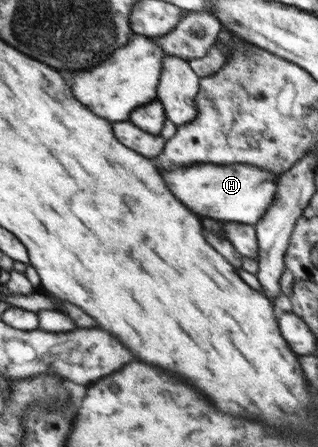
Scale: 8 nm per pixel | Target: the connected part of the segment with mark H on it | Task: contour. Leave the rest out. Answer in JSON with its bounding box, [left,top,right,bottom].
[161,163,281,225]

